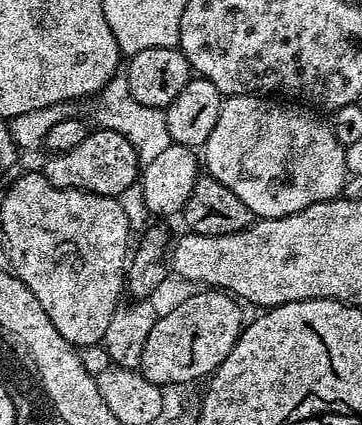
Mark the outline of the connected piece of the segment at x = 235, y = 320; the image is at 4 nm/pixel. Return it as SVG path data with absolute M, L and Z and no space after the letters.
M203 288L191 294L169 315L157 318L147 330L144 351L141 352L138 369L142 375L162 388L192 384L198 378L206 379L214 374L243 333L245 319L238 304L230 293L218 288Z

